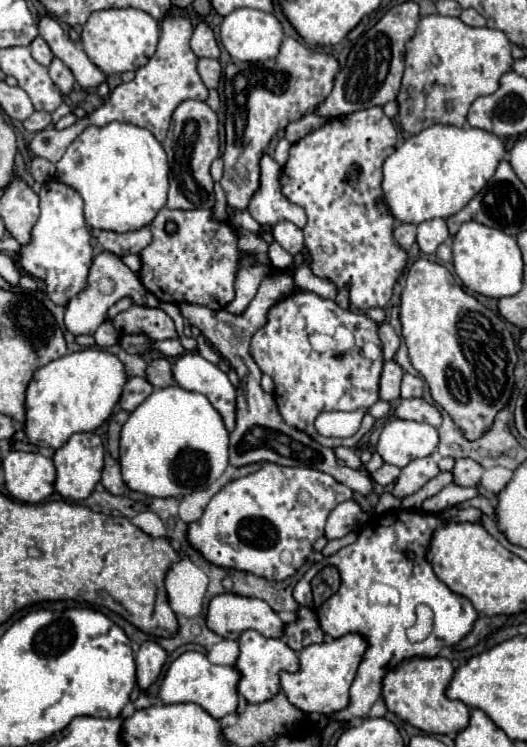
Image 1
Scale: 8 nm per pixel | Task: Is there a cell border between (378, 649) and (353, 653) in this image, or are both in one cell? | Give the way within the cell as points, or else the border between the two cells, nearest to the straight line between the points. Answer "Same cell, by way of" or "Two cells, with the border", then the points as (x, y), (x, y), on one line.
Two cells, with the border (332, 717), (349, 705), (350, 687), (368, 648), (367, 639), (362, 634), (357, 634), (356, 632), (333, 639)

